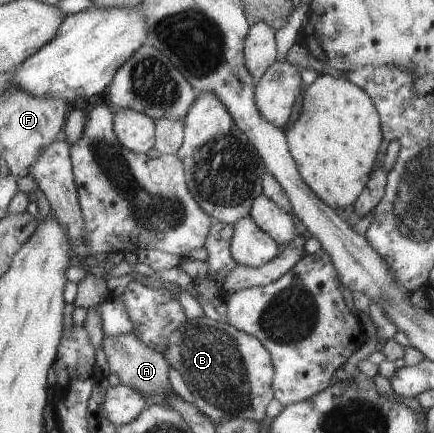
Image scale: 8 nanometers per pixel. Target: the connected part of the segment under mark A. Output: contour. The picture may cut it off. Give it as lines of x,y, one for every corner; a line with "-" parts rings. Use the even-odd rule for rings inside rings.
133,333
120,334
117,336
105,336
103,339
103,350
107,356
107,363
111,374
119,377
120,384
132,388
135,392
140,392
154,403
167,403
166,396
175,394
169,381
169,369
171,365
165,359
163,353
154,351
146,347

